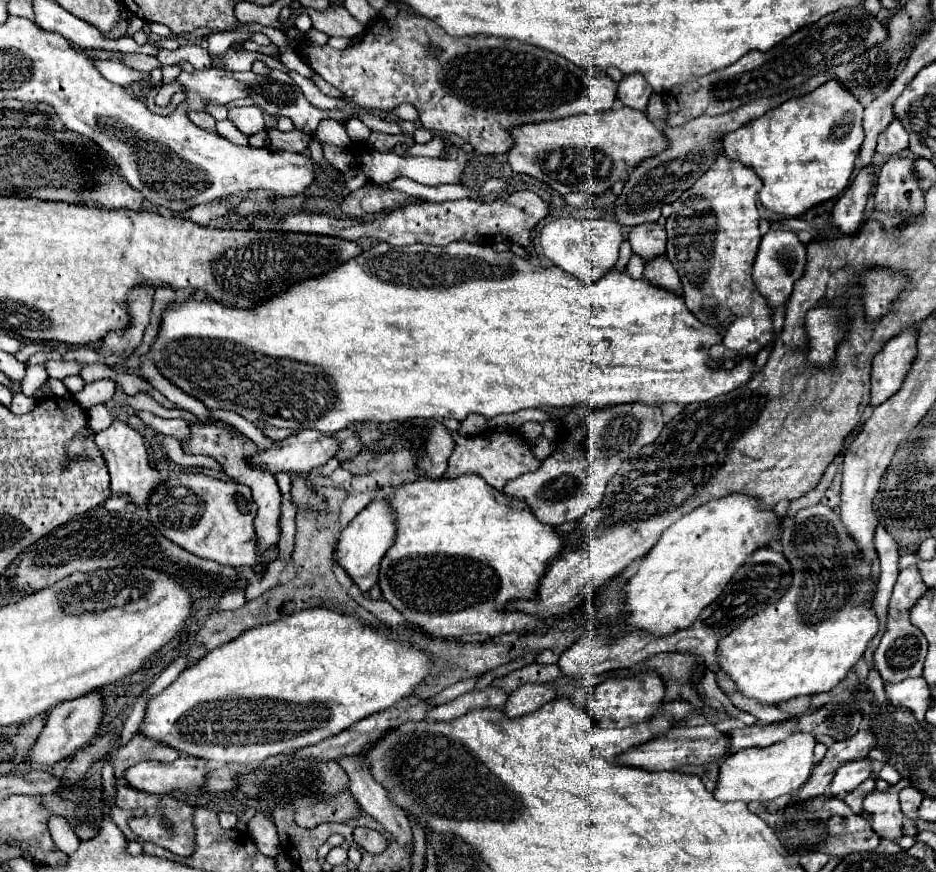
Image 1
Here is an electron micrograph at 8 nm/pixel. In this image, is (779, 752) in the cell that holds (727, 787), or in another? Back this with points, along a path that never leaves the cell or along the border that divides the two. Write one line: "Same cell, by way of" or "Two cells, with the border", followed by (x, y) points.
Same cell, by way of (753, 774)

